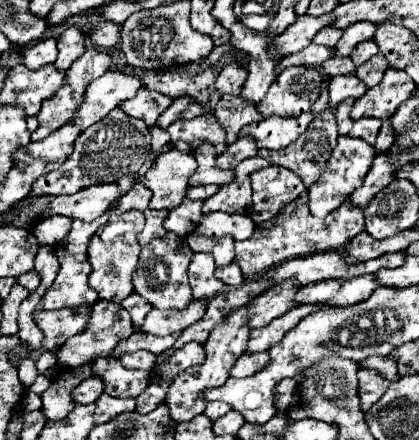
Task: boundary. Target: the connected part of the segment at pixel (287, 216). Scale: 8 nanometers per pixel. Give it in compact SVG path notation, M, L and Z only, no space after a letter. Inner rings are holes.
M304 195L287 204L285 209L279 211L271 221L257 225L255 233L247 241L237 241L235 243L235 263L239 263L245 277L253 277L255 273L261 273L263 269L283 263L283 259L291 259L297 255L309 255L309 253L321 253L321 251L337 251L337 249L345 247L361 231L365 231L363 209L355 207L351 203L351 199L345 199L325 219L315 219L309 211L308 197ZM257 253L259 253L259 259L255 259Z

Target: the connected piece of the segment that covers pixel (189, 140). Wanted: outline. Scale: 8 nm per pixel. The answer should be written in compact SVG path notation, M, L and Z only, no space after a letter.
M199 115L195 119L175 121L169 125L167 133L171 135L173 149L183 151L183 153L193 153L203 141L211 143L217 155L221 155L227 147L223 127L219 127L213 115Z

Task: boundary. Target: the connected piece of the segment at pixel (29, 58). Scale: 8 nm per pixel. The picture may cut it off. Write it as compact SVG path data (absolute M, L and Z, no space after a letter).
M47 37L47 39L39 39L37 43L29 45L29 47L23 47L21 55L23 55L23 63L29 67L29 69L39 69L47 63L53 63L57 59L57 41L53 37Z

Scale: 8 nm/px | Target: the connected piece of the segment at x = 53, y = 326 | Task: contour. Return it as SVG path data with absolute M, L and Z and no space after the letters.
M37 307L35 311L35 323L43 331L43 347L41 351L57 351L69 337L83 331L87 323L91 307L79 307L79 309L57 309L57 311L43 311Z

